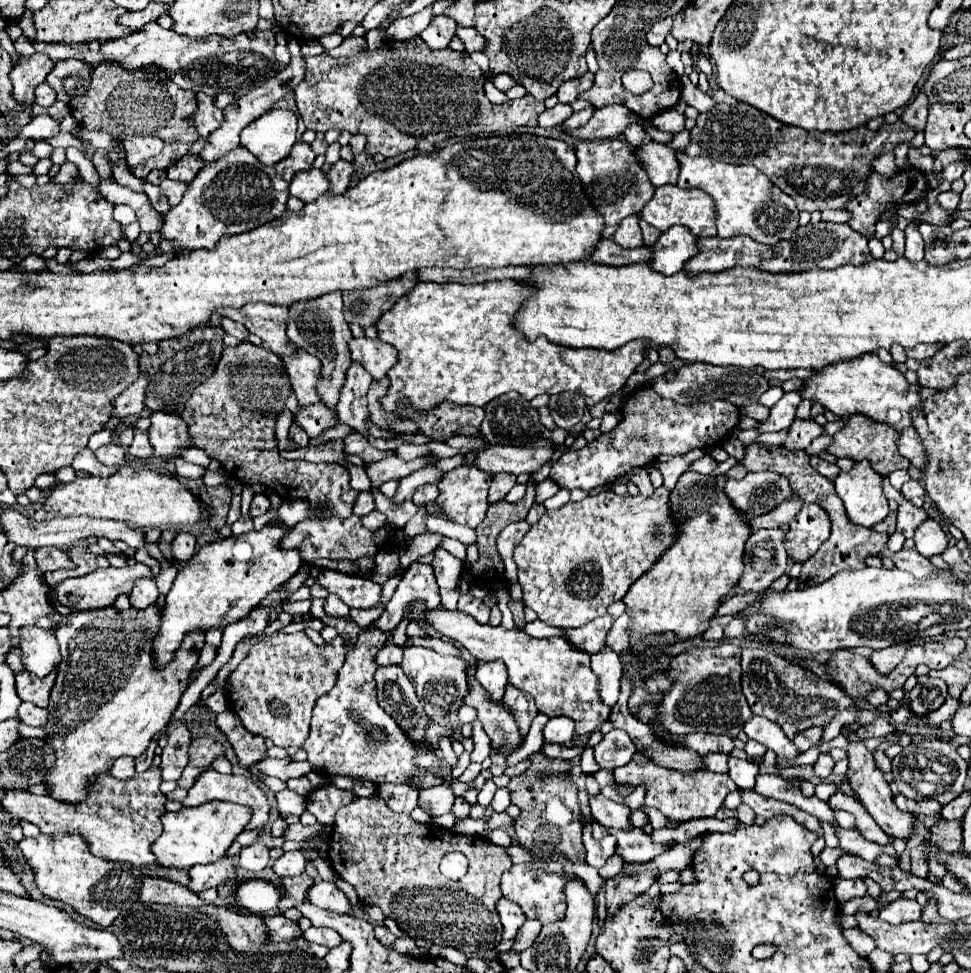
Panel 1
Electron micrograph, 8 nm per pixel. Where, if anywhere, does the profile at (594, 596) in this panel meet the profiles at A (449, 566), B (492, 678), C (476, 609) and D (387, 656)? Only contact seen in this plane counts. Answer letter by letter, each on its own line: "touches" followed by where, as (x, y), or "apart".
A: apart
B: apart
C: apart
D: apart

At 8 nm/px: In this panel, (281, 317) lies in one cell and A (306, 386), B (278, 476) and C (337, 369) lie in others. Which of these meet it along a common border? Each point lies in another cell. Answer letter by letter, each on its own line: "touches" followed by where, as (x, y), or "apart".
A: touches (292, 355)
B: touches (272, 352)
C: touches (286, 329)

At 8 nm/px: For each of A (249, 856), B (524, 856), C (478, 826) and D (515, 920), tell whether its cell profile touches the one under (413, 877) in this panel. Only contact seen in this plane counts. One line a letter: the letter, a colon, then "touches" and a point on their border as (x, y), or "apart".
A: apart
B: touches (509, 855)
C: touches (466, 834)
D: touches (499, 918)

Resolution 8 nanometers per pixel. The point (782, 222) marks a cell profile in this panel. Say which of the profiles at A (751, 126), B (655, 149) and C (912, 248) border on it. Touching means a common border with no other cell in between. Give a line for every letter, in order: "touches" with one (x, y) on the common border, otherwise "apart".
A: touches (753, 166)
B: touches (677, 165)
C: apart

